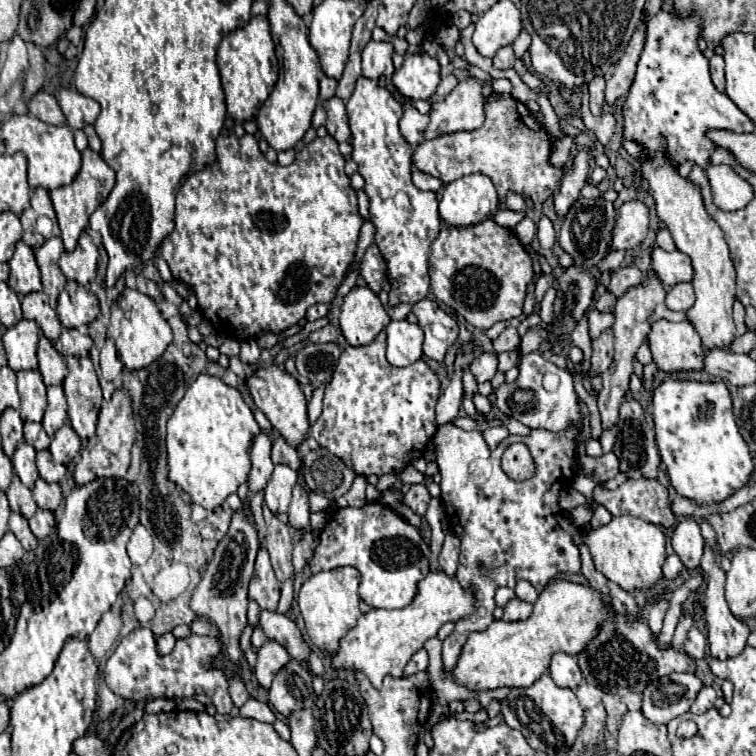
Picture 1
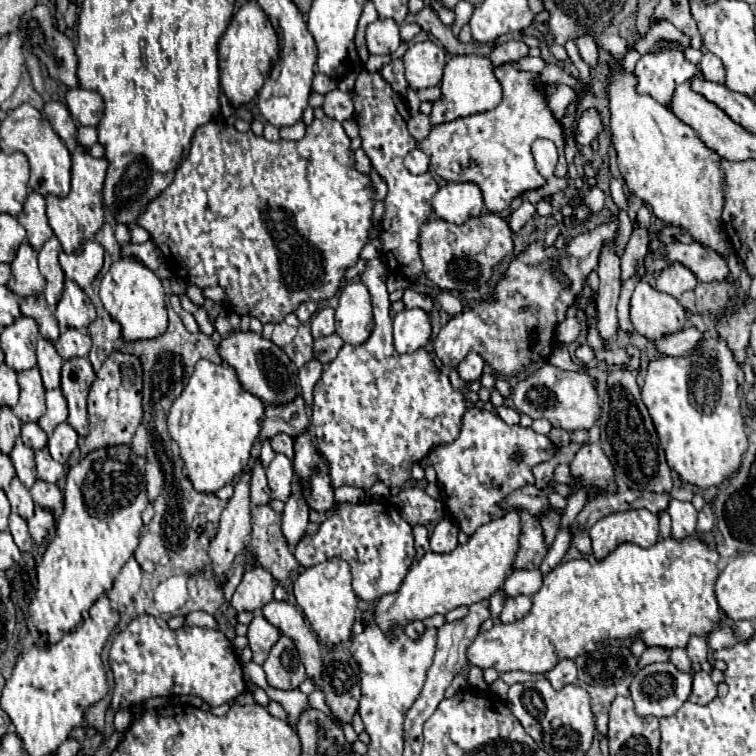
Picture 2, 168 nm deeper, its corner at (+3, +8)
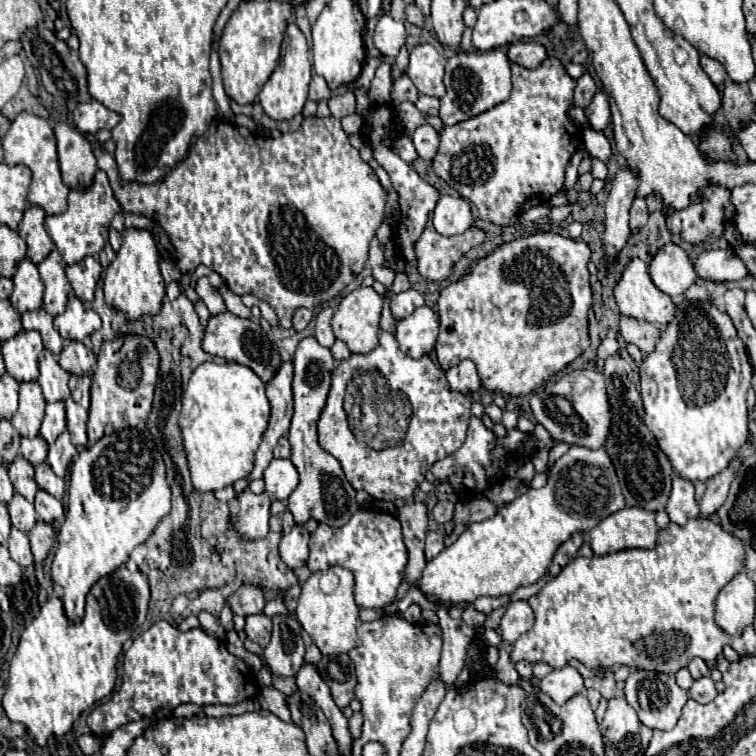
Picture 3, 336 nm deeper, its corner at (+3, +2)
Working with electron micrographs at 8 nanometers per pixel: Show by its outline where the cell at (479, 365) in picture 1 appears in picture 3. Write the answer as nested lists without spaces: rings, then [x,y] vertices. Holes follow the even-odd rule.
[[[462,360],[458,366],[450,368],[446,372],[446,380],[448,380],[448,388],[454,392],[462,392],[462,394],[472,394],[480,390],[480,378],[476,372],[476,366],[472,360]]]

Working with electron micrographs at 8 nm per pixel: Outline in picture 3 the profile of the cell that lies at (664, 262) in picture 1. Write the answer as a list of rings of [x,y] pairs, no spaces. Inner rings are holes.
[[[716,248],[710,252],[702,252],[696,258],[694,266],[700,278],[712,280],[712,282],[730,282],[730,280],[742,280],[748,276],[746,264],[732,248]]]

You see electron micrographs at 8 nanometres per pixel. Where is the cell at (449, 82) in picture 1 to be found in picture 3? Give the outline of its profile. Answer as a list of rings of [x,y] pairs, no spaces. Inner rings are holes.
[[[420,96],[416,102],[416,108],[428,116],[438,116],[438,106],[440,106],[440,100],[432,96]]]

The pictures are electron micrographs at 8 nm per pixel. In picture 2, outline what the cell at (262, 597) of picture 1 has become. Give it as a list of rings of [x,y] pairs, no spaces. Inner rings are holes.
[[[250,566],[246,568],[242,582],[238,584],[230,604],[242,612],[242,610],[250,610],[256,612],[260,610],[264,604],[268,604],[272,600],[272,592],[274,592],[274,578],[270,576],[270,572],[266,572],[266,568],[262,566]]]

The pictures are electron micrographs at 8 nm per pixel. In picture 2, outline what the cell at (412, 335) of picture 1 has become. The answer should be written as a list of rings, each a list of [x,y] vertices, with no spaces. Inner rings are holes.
[[[412,308],[398,312],[394,318],[394,350],[398,354],[410,354],[424,348],[430,340],[432,326],[424,310]]]

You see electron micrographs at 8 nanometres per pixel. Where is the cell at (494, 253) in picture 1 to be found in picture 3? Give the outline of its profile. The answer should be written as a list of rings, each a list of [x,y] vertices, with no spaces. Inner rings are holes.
[[[424,228],[422,236],[414,244],[416,268],[420,276],[432,282],[440,282],[450,276],[452,266],[472,246],[484,242],[484,232],[470,228],[458,236],[440,236],[434,228]]]

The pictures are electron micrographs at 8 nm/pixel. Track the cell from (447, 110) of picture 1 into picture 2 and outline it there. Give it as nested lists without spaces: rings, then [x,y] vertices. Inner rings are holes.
[[[454,56],[446,68],[442,78],[442,96],[432,104],[430,124],[438,126],[462,116],[472,116],[480,112],[494,110],[502,100],[502,88],[494,78],[494,66],[488,56]]]

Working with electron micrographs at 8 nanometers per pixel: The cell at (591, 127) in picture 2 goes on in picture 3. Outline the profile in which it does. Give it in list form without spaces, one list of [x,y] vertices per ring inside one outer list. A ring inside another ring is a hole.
[[[598,90],[594,94],[592,104],[586,108],[588,122],[594,130],[604,130],[610,122],[610,104],[608,104],[608,94],[604,90]]]

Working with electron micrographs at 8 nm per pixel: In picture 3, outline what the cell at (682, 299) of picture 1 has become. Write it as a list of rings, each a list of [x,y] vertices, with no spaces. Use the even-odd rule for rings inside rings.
[[[674,242],[660,246],[648,268],[652,282],[668,296],[684,294],[686,288],[696,280],[696,272],[688,254]]]

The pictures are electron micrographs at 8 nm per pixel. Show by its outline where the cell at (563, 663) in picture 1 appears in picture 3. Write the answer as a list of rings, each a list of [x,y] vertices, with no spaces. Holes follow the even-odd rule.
[[[564,666],[564,668],[552,670],[546,678],[542,678],[540,690],[548,694],[556,704],[564,704],[572,696],[584,692],[584,680],[576,668]]]

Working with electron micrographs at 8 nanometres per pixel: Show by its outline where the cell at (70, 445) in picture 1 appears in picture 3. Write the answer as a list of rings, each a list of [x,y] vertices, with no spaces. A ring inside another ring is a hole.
[[[62,432],[58,436],[58,440],[50,446],[46,462],[50,464],[50,468],[54,470],[54,474],[58,474],[60,478],[64,478],[68,474],[68,468],[70,468],[74,456],[76,456],[76,446],[70,442],[70,434]]]

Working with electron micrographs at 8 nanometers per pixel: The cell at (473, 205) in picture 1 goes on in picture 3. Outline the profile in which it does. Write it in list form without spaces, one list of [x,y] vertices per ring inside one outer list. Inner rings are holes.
[[[442,196],[432,214],[432,226],[442,236],[462,234],[472,226],[470,202],[464,198]]]

